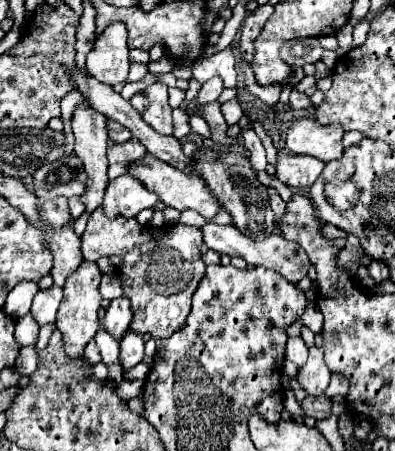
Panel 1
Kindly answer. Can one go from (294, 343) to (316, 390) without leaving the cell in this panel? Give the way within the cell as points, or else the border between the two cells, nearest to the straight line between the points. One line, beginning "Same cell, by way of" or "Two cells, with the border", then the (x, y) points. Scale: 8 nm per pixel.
Two cells, with the border (300, 368), (302, 368), (309, 359), (310, 347)

